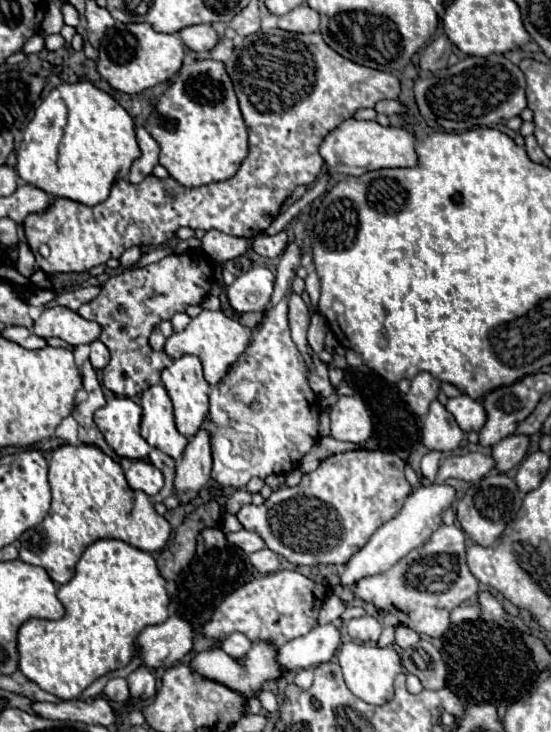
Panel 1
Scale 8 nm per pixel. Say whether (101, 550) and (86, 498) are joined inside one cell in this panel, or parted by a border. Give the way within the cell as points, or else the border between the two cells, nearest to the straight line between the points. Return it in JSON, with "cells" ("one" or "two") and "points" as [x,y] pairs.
{"cells":"two","points":[[72,577],[75,575],[76,565],[84,551],[92,543],[100,539],[119,539],[141,550]]}

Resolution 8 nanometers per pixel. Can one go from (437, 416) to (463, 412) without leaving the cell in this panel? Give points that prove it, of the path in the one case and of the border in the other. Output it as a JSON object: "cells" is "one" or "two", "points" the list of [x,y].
{"cells":"two","points":[[446,406],[446,409],[454,416],[456,423],[460,426],[460,429],[462,429],[462,431],[465,431],[466,435]]}

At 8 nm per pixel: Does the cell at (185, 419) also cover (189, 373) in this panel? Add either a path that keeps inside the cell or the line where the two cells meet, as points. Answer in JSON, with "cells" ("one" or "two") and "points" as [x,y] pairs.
{"cells":"one","points":[[192,418],[194,407]]}

